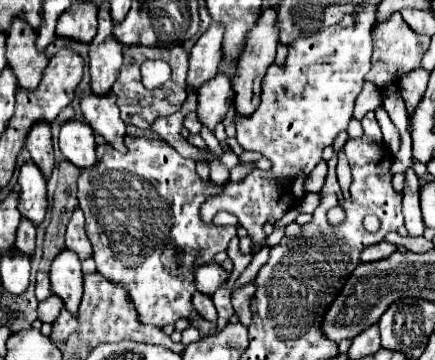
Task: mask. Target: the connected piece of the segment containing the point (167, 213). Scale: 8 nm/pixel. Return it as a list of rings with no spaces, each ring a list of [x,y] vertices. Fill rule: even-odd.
[[[127,137],[127,153],[111,149],[111,145],[97,147],[97,163],[91,169],[83,169],[79,177],[79,209],[87,219],[87,235],[93,245],[93,259],[97,271],[111,283],[123,285],[131,303],[137,309],[137,319],[147,325],[165,327],[179,317],[187,317],[191,325],[201,329],[201,335],[215,331],[215,323],[209,323],[195,313],[191,295],[195,293],[195,269],[213,261],[215,253],[225,251],[237,227],[219,227],[205,223],[199,215],[199,207],[217,193],[211,181],[203,181],[195,171],[195,161],[181,157],[169,143],[161,139]]]

